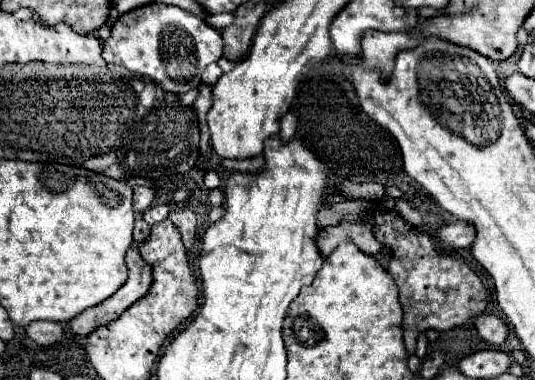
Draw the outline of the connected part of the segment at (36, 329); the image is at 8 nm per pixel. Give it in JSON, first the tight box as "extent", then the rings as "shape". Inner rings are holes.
{"extent":[25,321,63,347],"shape":[[[33,321],[25,331],[37,345],[43,347],[57,343],[63,335],[61,323],[53,323],[53,321]]]}

